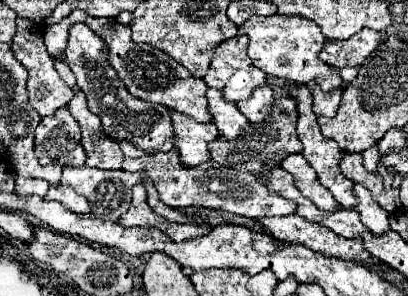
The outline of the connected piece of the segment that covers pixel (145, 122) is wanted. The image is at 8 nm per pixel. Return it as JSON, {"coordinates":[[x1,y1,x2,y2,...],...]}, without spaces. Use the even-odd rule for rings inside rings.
{"coordinates":[[77,23,71,27,69,45,65,49,65,59,71,71,77,77,77,85,87,95,87,107,99,115,103,123,103,131,113,141,131,141,135,147,153,155,157,151,173,149,171,135,171,117,167,115,167,107,151,105,147,101,135,99,121,83,121,79,111,71,107,63,107,47,101,37,97,37,85,23]]}

